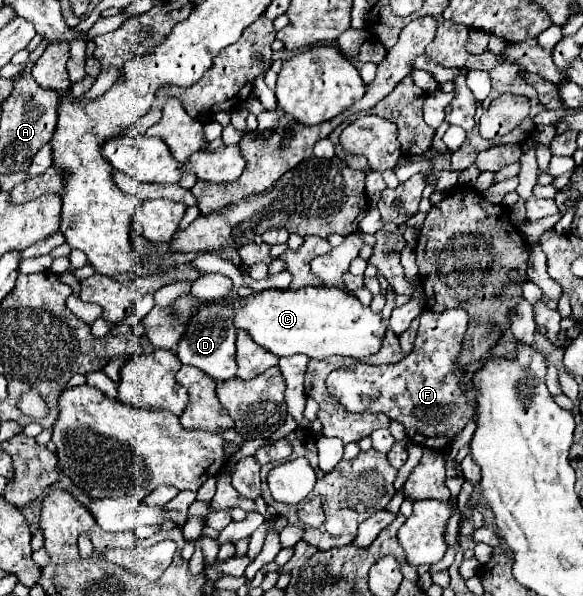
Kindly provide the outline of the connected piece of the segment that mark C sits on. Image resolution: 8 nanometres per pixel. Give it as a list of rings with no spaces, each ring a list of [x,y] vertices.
[[[335,286],[301,288],[301,290],[265,290],[251,298],[235,298],[235,326],[251,334],[251,338],[275,356],[305,354],[313,360],[329,356],[367,358],[379,352],[385,338],[381,314],[363,306],[353,294]]]

